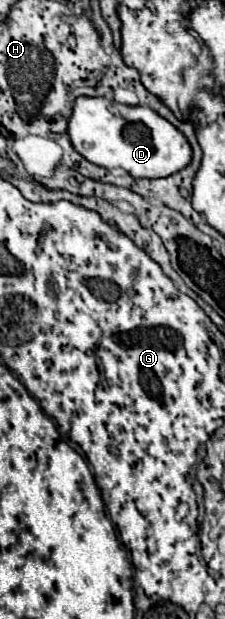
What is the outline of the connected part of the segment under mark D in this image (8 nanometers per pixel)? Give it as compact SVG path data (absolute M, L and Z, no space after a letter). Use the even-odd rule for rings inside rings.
M78 97L68 121L74 149L90 163L104 169L120 167L132 177L160 179L190 165L192 147L186 137L150 107L128 107L104 97Z

